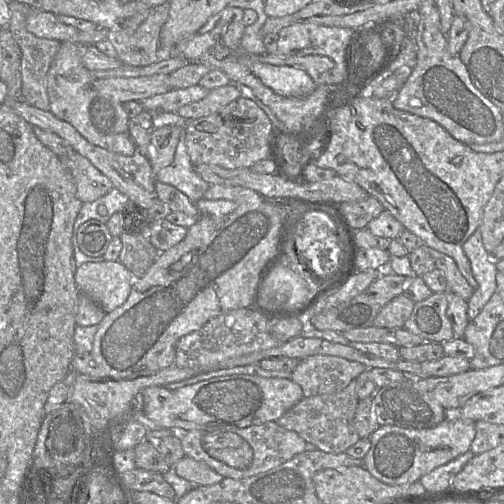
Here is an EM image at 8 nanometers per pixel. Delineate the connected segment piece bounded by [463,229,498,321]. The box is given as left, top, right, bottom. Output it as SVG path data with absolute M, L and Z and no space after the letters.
M479 229L463 244L463 251L470 262L472 274L477 282L477 288L467 301L467 316L471 321L497 291L496 274L498 270L496 261L483 246Z

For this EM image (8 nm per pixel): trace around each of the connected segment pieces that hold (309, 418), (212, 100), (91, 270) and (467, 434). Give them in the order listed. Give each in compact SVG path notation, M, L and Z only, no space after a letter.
M354 379L340 392L304 396L275 422L287 430L296 432L318 450L333 454L345 453L349 447L361 439L354 426L354 417L359 401L356 394L356 379Z
M230 83L211 90L203 99L180 107L175 114L183 117L185 120L209 116L230 102L241 97L239 86L242 84Z
M119 261L86 262L76 268L75 282L81 293L97 303L107 314L120 307L129 297L133 277Z
M447 411L447 418L434 428L378 426L369 437L371 447L364 457L364 467L385 484L407 486L419 481L422 476L435 468L469 451L475 434L475 422L457 417L452 411Z

